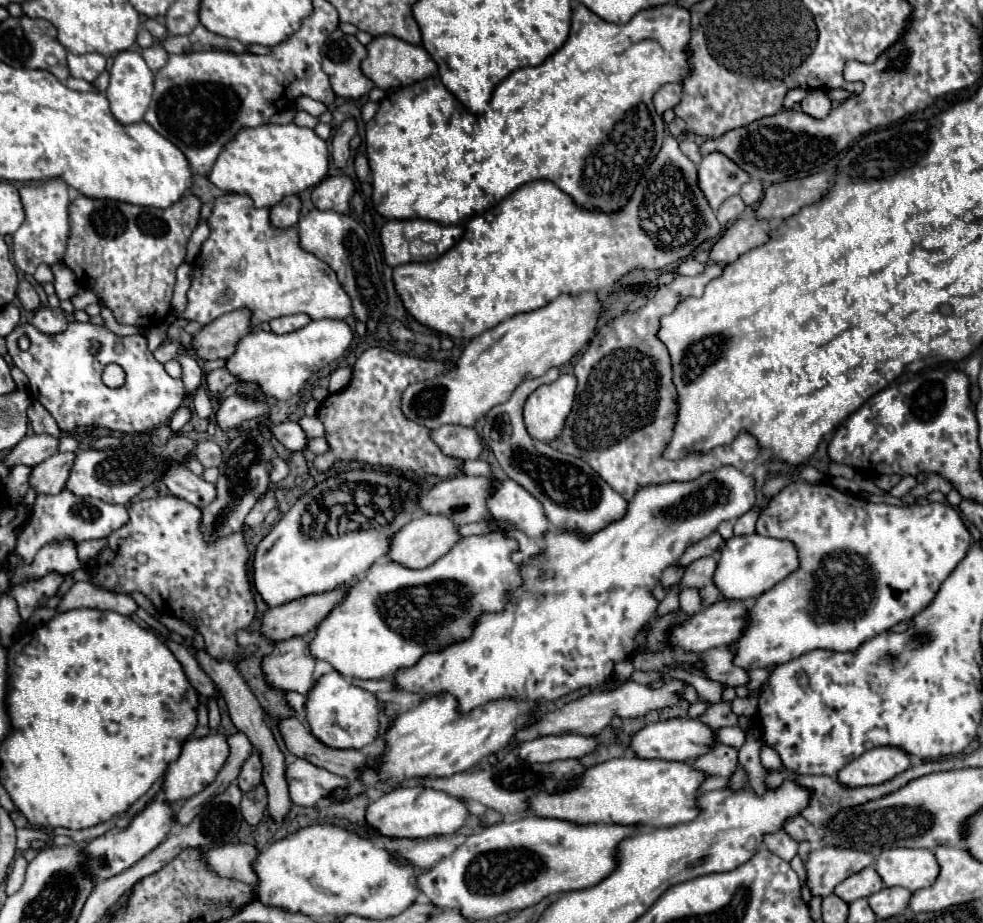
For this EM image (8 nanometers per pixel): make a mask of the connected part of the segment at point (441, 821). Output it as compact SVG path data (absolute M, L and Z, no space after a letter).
M421 784L395 788L393 792L371 802L365 812L367 824L387 838L431 838L439 834L453 834L465 824L465 816L467 808L463 800Z

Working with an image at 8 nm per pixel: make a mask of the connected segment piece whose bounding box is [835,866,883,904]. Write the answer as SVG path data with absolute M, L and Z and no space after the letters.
M867 866L865 870L861 870L857 874L851 874L843 882L839 882L835 886L835 894L849 904L857 898L867 898L867 896L879 892L881 888L883 888L881 876L875 872L875 868Z

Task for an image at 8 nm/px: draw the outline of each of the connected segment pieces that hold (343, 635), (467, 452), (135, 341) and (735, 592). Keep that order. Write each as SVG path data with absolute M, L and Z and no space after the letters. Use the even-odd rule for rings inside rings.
M501 534L471 536L461 540L449 554L423 570L409 570L395 562L373 564L369 572L351 584L339 602L309 634L309 654L317 660L329 662L339 674L347 678L393 678L395 670L413 666L425 652L441 650L457 640L469 638L473 622L481 612L501 612L505 596L521 584L519 564L511 562L511 552L517 542Z
M441 426L439 430L431 432L433 442L441 446L443 454L449 454L449 458L461 458L461 460L475 460L479 458L483 444L475 432L475 428L463 428L463 426Z
M71 322L65 332L49 336L41 334L33 324L19 324L5 340L13 364L29 378L31 400L45 406L61 432L75 432L81 426L123 434L149 432L167 424L171 414L177 412L185 400L183 382L173 380L163 370L163 364L153 358L147 340L139 334L119 338L103 324ZM23 334L31 340L27 352L17 348L17 338ZM117 344L123 346L123 352L115 350ZM111 362L125 370L125 384L121 388L107 388L101 382L103 368Z
M759 534L749 536L733 536L725 540L725 544L719 550L719 562L717 562L717 574L713 574L713 582L717 582L717 588L721 590L725 600L741 600L749 602L781 582L787 574L791 574L797 568L797 552L795 546L787 540L777 538L765 538Z

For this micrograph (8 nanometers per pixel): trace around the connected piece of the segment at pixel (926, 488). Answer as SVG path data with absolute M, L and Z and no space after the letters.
M929 474L929 476L925 476L923 484L917 488L919 496L927 496L927 494L931 494L931 492L935 492L935 490L947 494L947 492L951 490L951 484L949 484L947 480L943 480L941 476L937 476L937 474Z

